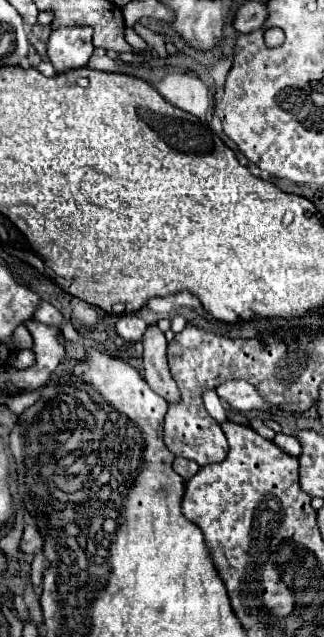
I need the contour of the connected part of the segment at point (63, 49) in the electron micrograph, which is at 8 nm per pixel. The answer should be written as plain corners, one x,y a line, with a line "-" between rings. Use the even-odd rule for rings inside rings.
59,27
51,33
47,55
57,73
67,73
87,65
93,53
91,35
93,29
87,27

